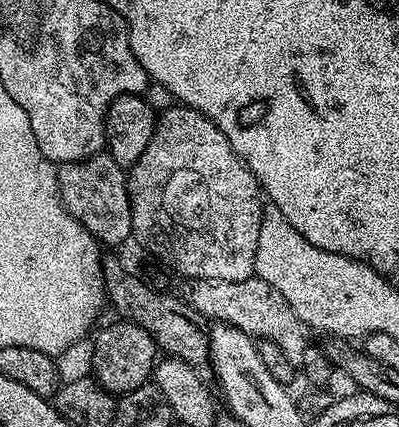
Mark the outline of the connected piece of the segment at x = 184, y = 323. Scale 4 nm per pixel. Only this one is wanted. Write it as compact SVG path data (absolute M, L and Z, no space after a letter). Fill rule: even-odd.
M102 256L101 274L108 304L111 309L113 305L118 318L146 329L162 354L183 359L188 365L204 367L210 364L206 318L196 313L188 300L181 298L180 301L169 293L156 293L143 278L128 273L124 263L117 257Z

